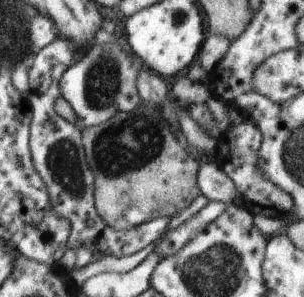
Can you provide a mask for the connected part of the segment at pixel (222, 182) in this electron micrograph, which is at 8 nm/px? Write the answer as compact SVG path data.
M215 164L200 166L197 183L199 183L201 194L210 201L223 201L231 204L237 197L238 190L234 181Z

